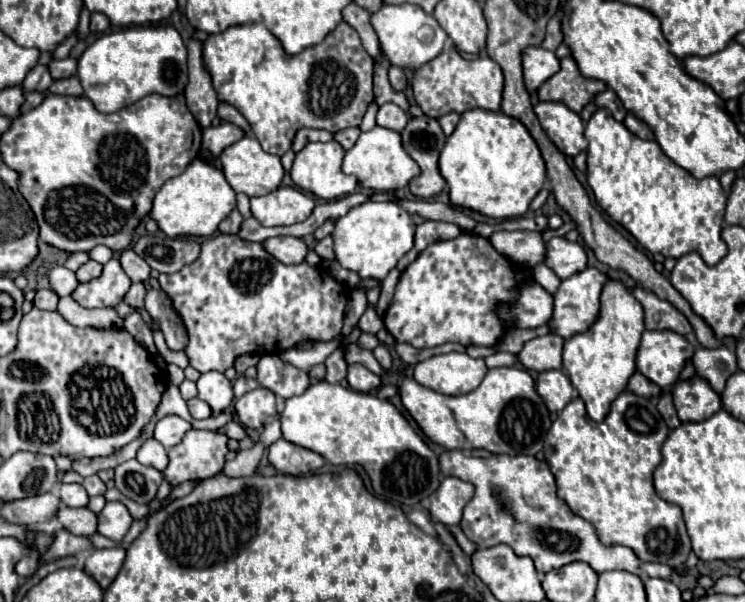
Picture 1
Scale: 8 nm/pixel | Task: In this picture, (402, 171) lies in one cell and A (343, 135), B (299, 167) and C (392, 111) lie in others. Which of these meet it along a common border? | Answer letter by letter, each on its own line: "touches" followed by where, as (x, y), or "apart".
A: touches (355, 142)
B: touches (346, 172)
C: touches (387, 128)

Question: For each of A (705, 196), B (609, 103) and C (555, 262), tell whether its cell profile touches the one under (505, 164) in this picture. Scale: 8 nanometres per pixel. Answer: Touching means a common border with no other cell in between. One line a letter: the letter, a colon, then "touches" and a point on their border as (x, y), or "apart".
A: apart
B: apart
C: apart

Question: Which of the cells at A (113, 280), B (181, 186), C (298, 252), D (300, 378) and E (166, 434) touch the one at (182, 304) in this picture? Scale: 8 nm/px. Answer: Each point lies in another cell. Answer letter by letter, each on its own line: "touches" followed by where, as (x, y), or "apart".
A: apart
B: touches (209, 237)
C: touches (277, 258)
D: touches (269, 352)
E: apart

